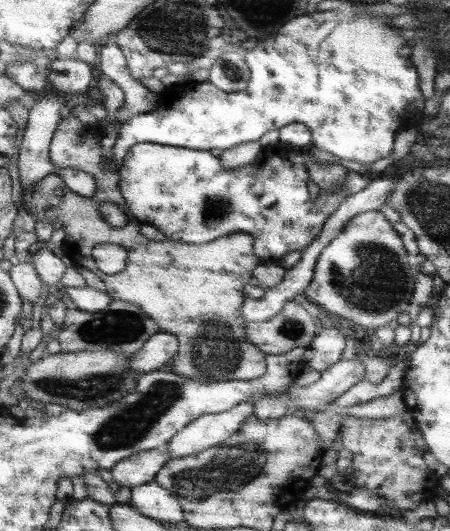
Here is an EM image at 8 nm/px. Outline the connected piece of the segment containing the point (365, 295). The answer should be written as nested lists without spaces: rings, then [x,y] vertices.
[[[380,211],[352,216],[318,253],[302,296],[359,334],[371,333],[406,312],[413,294],[415,269],[406,262],[398,232]]]

